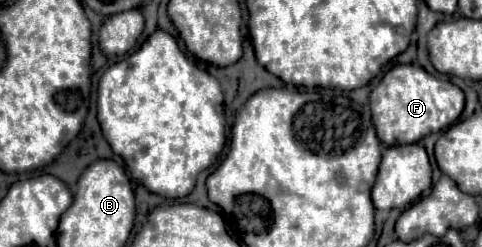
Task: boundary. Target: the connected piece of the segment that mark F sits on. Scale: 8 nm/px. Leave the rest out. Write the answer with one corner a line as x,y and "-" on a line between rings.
395,65
389,69
381,83
371,91
369,95
373,125
377,129
377,137
383,145
405,145
405,143
417,143
423,137
431,133
439,133
453,125
463,107
465,107
465,95
463,91
453,85
451,81
437,79
429,75
419,65

